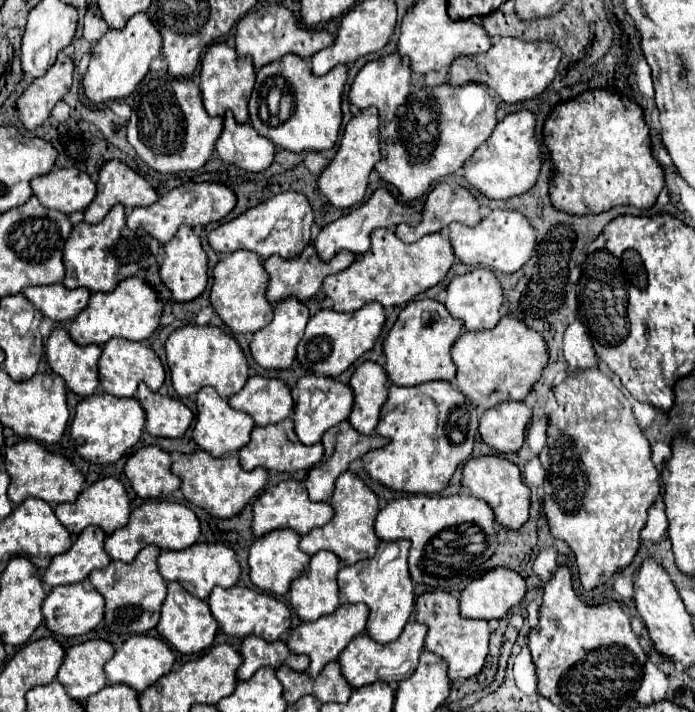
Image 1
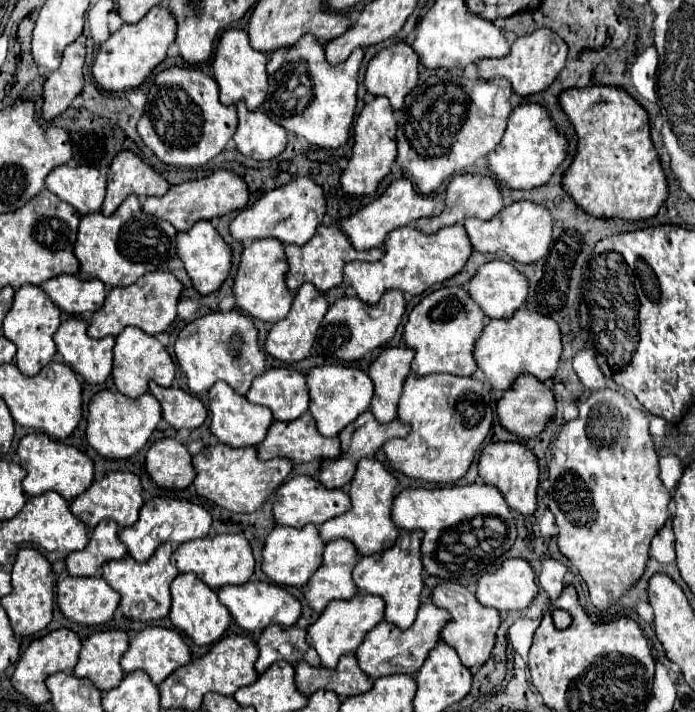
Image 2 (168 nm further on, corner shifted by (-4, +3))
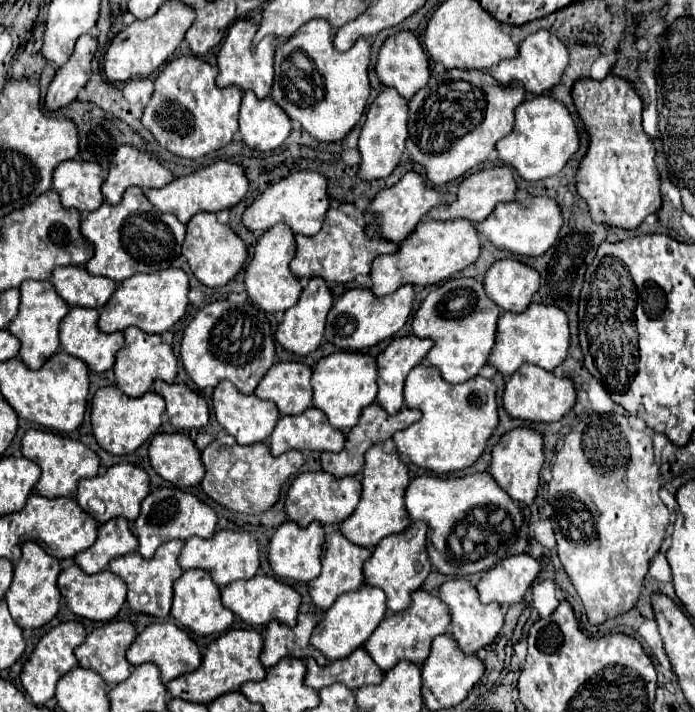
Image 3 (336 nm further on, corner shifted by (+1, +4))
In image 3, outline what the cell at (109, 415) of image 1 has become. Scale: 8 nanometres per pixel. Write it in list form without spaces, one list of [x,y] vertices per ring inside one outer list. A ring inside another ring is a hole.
[[[107,386],[95,392],[91,402],[91,428],[97,444],[117,456],[125,456],[135,452],[149,436],[157,432],[163,422],[165,402],[155,392],[145,392],[139,398],[125,396],[117,386]]]

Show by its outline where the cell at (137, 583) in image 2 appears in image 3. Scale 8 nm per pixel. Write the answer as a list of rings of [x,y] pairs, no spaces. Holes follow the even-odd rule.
[[[171,540],[171,542],[161,544],[161,548],[157,548],[157,552],[151,560],[145,560],[137,552],[133,552],[133,554],[113,558],[109,562],[107,568],[127,584],[127,604],[131,610],[145,612],[155,618],[165,618],[169,614],[171,598],[173,598],[173,582],[183,574],[183,570],[177,564],[177,556],[179,556],[181,548],[183,548],[183,542]],[[143,598],[149,598],[149,600],[143,604]]]

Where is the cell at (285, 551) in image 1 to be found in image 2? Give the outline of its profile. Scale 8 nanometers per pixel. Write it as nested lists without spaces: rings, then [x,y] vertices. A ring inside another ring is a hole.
[[[282,525],[274,527],[272,533],[266,537],[266,543],[264,543],[262,569],[276,585],[284,585],[284,587],[296,587],[298,585],[298,587],[302,587],[314,575],[318,565],[322,565],[324,545],[326,543],[322,541],[316,525],[306,525],[302,529],[282,527]]]

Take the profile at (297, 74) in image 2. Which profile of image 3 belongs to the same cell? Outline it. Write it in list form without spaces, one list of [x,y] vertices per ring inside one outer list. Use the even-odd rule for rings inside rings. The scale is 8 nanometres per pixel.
[[[325,20],[303,24],[289,40],[279,42],[275,50],[275,82],[271,98],[285,114],[299,122],[319,142],[339,142],[361,120],[369,98],[369,54],[365,38],[341,54],[333,48],[333,28]]]

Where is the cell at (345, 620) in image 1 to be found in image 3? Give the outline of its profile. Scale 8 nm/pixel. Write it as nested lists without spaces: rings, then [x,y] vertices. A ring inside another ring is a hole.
[[[365,584],[357,592],[347,592],[335,600],[335,604],[323,614],[321,622],[315,626],[315,630],[311,634],[311,644],[331,662],[337,658],[345,658],[353,650],[363,646],[363,642],[371,636],[371,632],[383,620],[385,612],[387,612],[385,592]]]

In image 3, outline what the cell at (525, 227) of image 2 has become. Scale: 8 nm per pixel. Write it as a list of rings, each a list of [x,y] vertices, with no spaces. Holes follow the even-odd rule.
[[[529,196],[521,202],[503,202],[495,206],[485,222],[475,224],[475,230],[501,250],[509,250],[517,256],[541,256],[555,242],[557,232],[561,230],[561,210],[553,198],[543,196]]]

